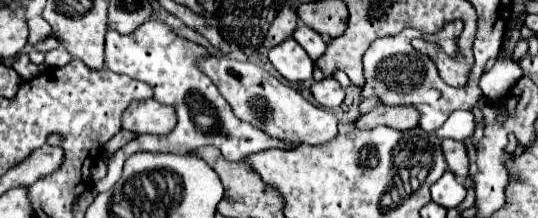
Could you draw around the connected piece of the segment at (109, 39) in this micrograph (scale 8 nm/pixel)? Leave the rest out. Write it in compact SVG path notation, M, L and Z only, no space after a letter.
M150 19L150 21L142 23L130 35L120 35L114 29L108 29L108 33L106 33L106 67L114 73L128 75L128 77L148 83L154 91L156 101L174 105L176 115L178 115L178 125L168 135L140 135L138 139L130 141L122 149L118 149L110 157L108 175L94 185L96 191L112 189L114 183L120 179L124 161L132 153L140 153L140 151L176 153L176 155L194 157L198 147L214 145L222 151L222 155L228 161L240 161L244 157L250 157L250 153L260 153L264 149L294 149L294 145L288 145L288 141L268 137L268 133L248 125L246 121L240 121L232 113L230 105L218 93L216 85L204 73L198 71L196 63L204 57L208 57L208 51L202 45L196 45L188 39L178 37L162 21Z

